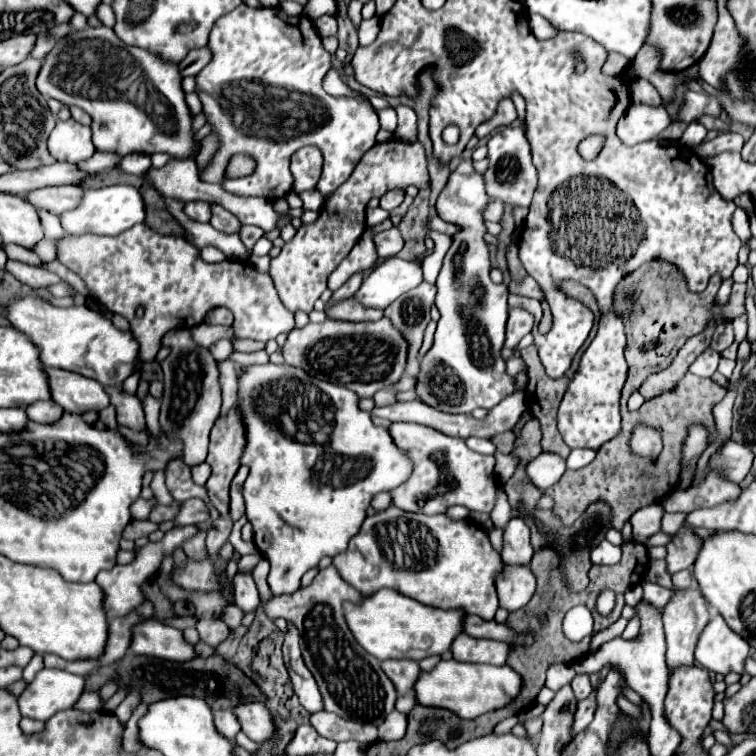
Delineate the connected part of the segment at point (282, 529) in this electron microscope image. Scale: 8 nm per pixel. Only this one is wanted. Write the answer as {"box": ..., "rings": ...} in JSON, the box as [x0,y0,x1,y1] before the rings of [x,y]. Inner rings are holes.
{"box":[239,364,411,594],"rings":[[[265,364],[265,366],[249,366],[243,374],[239,374],[239,408],[243,408],[243,418],[247,422],[247,450],[243,452],[243,460],[241,464],[247,464],[251,468],[245,486],[243,486],[243,498],[245,498],[245,506],[247,506],[247,520],[253,524],[253,542],[257,546],[257,550],[261,552],[263,558],[269,560],[271,564],[271,572],[269,572],[269,586],[275,594],[293,594],[295,590],[299,590],[301,584],[301,576],[315,568],[319,564],[319,560],[323,556],[335,556],[339,552],[343,552],[349,544],[349,540],[359,532],[361,522],[365,520],[365,512],[369,508],[371,498],[377,492],[391,492],[395,490],[399,484],[403,484],[403,480],[407,480],[407,476],[411,474],[411,460],[407,456],[403,456],[403,452],[399,454],[399,450],[395,448],[389,432],[383,426],[375,426],[371,422],[371,414],[359,410],[357,406],[357,396],[355,392],[347,390],[347,388],[339,388],[337,384],[327,384],[321,380],[311,380],[311,376],[307,376],[307,372],[303,372],[301,368],[291,368],[287,364],[283,366],[275,366],[275,364]]]}

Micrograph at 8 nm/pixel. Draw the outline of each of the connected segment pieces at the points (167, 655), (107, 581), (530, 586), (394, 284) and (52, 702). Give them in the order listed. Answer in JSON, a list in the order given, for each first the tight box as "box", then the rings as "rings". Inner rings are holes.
[{"box":[131,620,195,662],"rings":[[[143,620],[131,628],[131,650],[135,654],[147,654],[163,660],[187,662],[195,658],[195,648],[185,642],[183,632],[159,624],[157,620]]]},{"box":[95,526,197,620],"rings":[[[181,526],[181,528],[173,528],[165,534],[165,538],[157,544],[147,544],[145,548],[139,548],[137,550],[137,558],[127,564],[127,566],[115,566],[111,570],[103,570],[99,572],[99,576],[95,578],[95,582],[99,584],[99,588],[103,590],[103,610],[105,610],[105,616],[107,620],[111,618],[119,618],[119,616],[125,616],[129,612],[133,612],[139,604],[143,604],[143,592],[141,592],[141,586],[151,580],[155,574],[157,574],[157,568],[161,564],[161,558],[165,554],[171,554],[173,548],[181,546],[187,538],[191,538],[193,534],[197,532],[197,526]]]},{"box":[499,566,535,612],"rings":[[[507,566],[507,572],[499,576],[499,604],[507,612],[523,608],[535,592],[535,576],[529,566]]]},{"box":[355,256,423,308],"rings":[[[399,256],[387,258],[365,276],[355,298],[367,308],[387,308],[401,294],[423,282],[421,266]]]},{"box":[19,668,85,722],"rings":[[[43,668],[19,696],[21,714],[45,722],[53,714],[73,708],[83,692],[83,680],[85,676]]]}]

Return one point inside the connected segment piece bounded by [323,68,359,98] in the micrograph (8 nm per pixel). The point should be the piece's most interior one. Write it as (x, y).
(333, 84)

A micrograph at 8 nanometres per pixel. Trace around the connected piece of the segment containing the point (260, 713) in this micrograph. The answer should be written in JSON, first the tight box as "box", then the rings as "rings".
{"box":[233,702,277,742],"rings":[[[247,702],[233,708],[233,714],[237,716],[241,730],[253,740],[253,742],[265,742],[275,740],[277,732],[273,726],[273,718],[267,712],[267,708],[261,702]]]}

